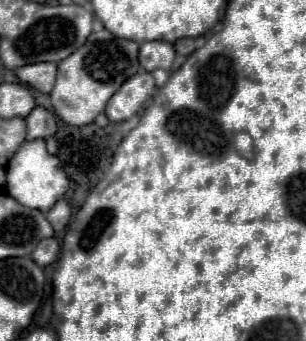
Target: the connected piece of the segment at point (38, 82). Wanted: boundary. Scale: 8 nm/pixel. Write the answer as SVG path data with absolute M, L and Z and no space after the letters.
M34 63L34 65L24 65L22 69L16 71L18 79L32 89L40 93L50 93L56 81L56 63Z

